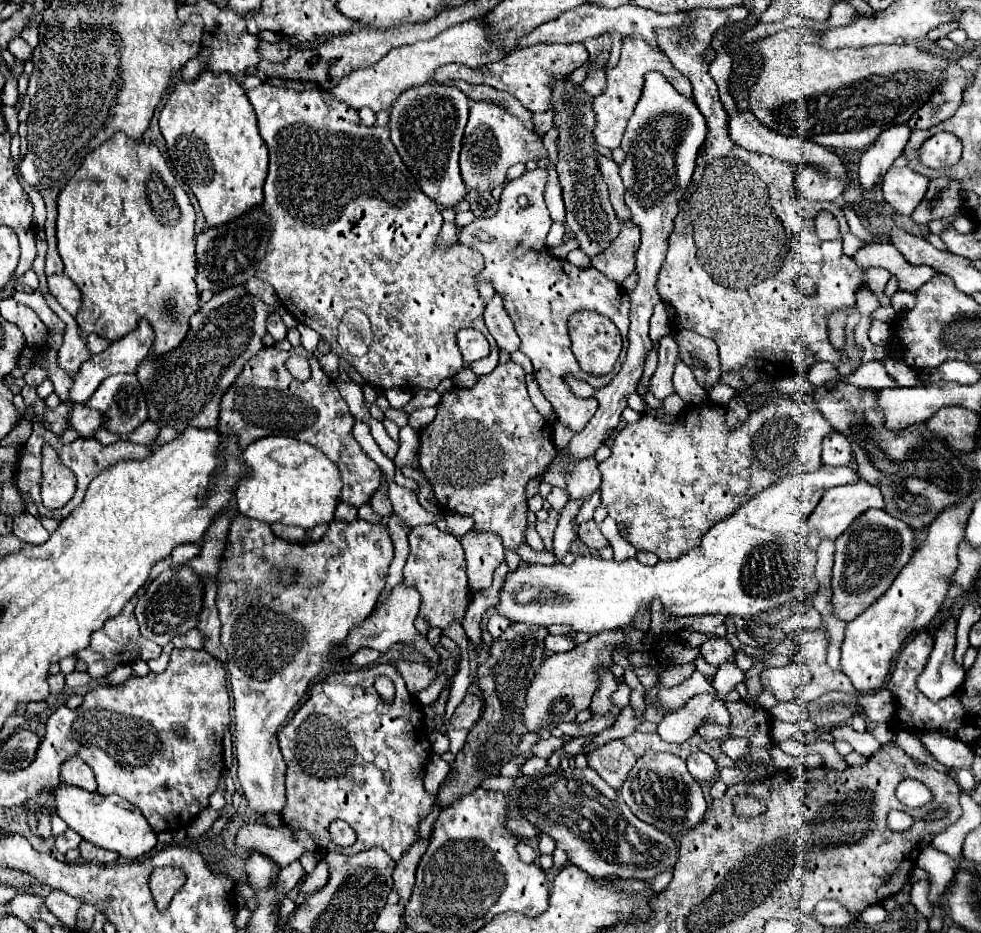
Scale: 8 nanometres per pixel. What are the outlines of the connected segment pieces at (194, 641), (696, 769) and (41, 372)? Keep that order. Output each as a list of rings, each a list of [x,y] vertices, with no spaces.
[[[192,629],[184,635],[176,635],[172,639],[172,645],[178,649],[202,649],[204,647],[204,635],[198,629]]]
[[[702,751],[692,753],[692,755],[686,759],[686,763],[688,763],[688,771],[690,771],[690,773],[694,775],[694,779],[698,779],[698,781],[710,781],[710,779],[714,779],[716,773],[718,773],[718,767],[716,767],[714,759],[712,759],[710,755],[702,753]]]
[[[32,367],[25,375],[24,380],[26,384],[37,388],[46,378],[47,371],[40,367]]]

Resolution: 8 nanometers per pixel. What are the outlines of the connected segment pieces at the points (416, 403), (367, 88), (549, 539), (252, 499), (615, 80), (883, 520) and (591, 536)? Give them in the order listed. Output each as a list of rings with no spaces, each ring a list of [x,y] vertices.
[[[418,389],[416,395],[410,399],[410,403],[404,409],[406,415],[410,415],[412,411],[416,409],[422,409],[422,407],[436,407],[440,401],[440,393],[438,391],[430,391],[430,389]]]
[[[472,19],[472,21],[454,25],[442,33],[438,33],[430,41],[418,41],[414,45],[404,45],[404,47],[396,47],[396,49],[388,51],[388,55],[384,59],[380,59],[376,65],[366,67],[366,69],[356,69],[348,77],[344,77],[334,89],[330,89],[330,95],[346,101],[356,111],[362,107],[370,107],[372,111],[378,113],[382,109],[390,109],[392,101],[396,101],[396,97],[400,93],[404,93],[404,89],[424,85],[434,75],[434,71],[442,65],[462,63],[468,67],[480,67],[480,65],[486,65],[492,61],[500,61],[504,57],[506,57],[506,53],[498,51],[486,39],[484,23],[480,19]]]
[[[551,508],[548,514],[546,521],[537,522],[536,530],[542,537],[545,548],[553,549],[553,536],[557,527],[559,512]]]
[[[264,437],[254,441],[242,451],[244,463],[252,469],[250,477],[244,477],[236,489],[236,505],[238,511],[250,519],[264,521],[268,525],[272,523],[284,523],[284,525],[298,525],[302,529],[312,529],[314,525],[330,523],[334,519],[336,505],[340,501],[340,489],[342,489],[342,477],[334,461],[330,461],[322,451],[314,449],[308,443],[300,443],[292,437]]]
[[[624,37],[618,65],[612,67],[610,71],[606,71],[606,89],[593,102],[596,125],[592,133],[594,133],[596,143],[600,143],[600,145],[604,145],[608,149],[620,147],[626,123],[632,117],[634,107],[636,107],[636,103],[640,99],[640,93],[642,93],[642,87],[644,87],[644,75],[648,71],[660,71],[676,87],[676,91],[680,91],[686,97],[692,97],[692,85],[690,85],[688,77],[684,77],[668,61],[668,57],[660,49],[652,49],[646,41],[640,41],[640,37]]]
[[[868,509],[862,513],[850,529],[836,539],[834,567],[832,567],[832,609],[842,621],[852,621],[866,611],[876,599],[890,589],[900,569],[910,561],[916,549],[914,531],[900,519],[894,519],[886,511]]]
[[[594,519],[592,521],[584,521],[584,525],[580,525],[578,537],[582,539],[584,545],[588,545],[592,549],[602,549],[602,547],[608,545],[608,539],[600,533],[600,527],[598,527],[598,523]]]

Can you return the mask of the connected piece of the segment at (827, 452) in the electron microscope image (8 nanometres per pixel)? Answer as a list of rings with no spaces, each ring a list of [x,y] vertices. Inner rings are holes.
[[[832,431],[822,443],[822,463],[840,467],[840,465],[848,465],[850,459],[852,459],[850,441],[842,433]]]

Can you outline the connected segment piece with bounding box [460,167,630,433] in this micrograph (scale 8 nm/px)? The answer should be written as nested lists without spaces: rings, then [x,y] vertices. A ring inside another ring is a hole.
[[[538,167],[534,171],[526,171],[520,179],[508,181],[508,185],[502,191],[496,215],[490,219],[476,219],[474,223],[466,225],[460,231],[460,243],[482,253],[486,267],[478,275],[478,283],[490,281],[494,289],[504,297],[504,307],[522,341],[520,351],[532,361],[534,377],[540,385],[540,391],[552,403],[558,421],[570,427],[574,433],[580,433],[586,427],[586,423],[594,417],[598,401],[596,397],[576,397],[570,385],[566,383],[566,377],[570,375],[574,379],[586,381],[594,389],[602,389],[604,385],[608,385],[608,381],[612,381],[612,373],[608,373],[606,377],[588,377],[588,373],[582,373],[570,349],[566,321],[572,313],[580,309],[592,309],[610,317],[624,339],[624,347],[618,359],[618,363],[622,365],[628,345],[630,301],[628,291],[616,285],[614,281],[608,281],[608,277],[600,275],[598,269],[580,269],[564,259],[556,259],[550,255],[550,251],[546,249],[546,235],[550,231],[552,219],[544,203],[546,179],[548,171]],[[520,196],[526,196],[530,201],[526,209],[518,205],[517,200]],[[476,231],[486,231],[492,239],[488,243],[482,243],[476,239]]]

